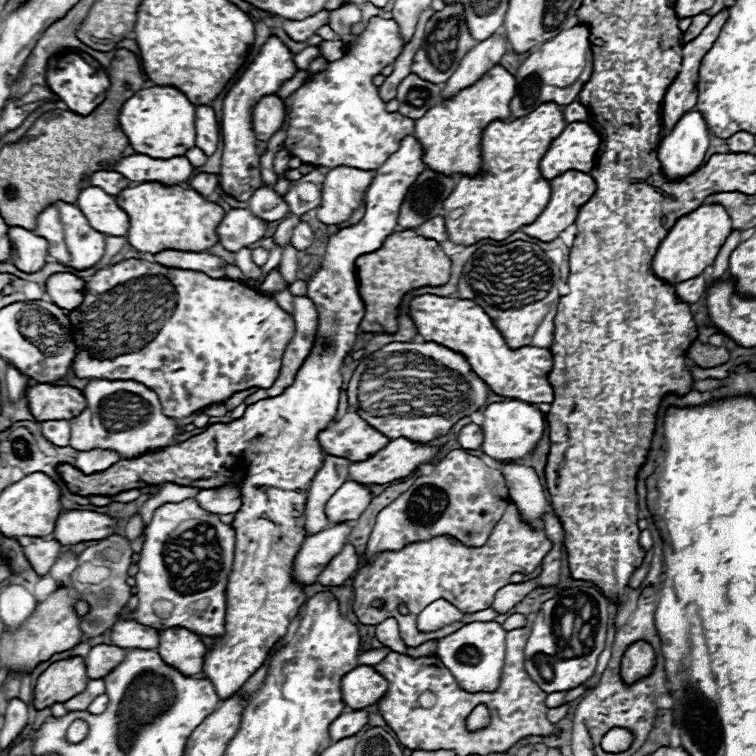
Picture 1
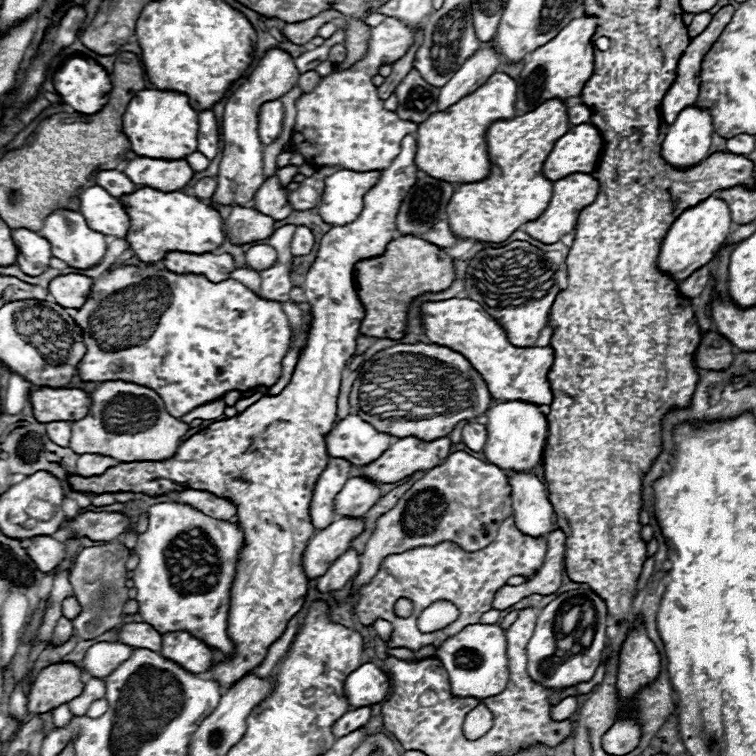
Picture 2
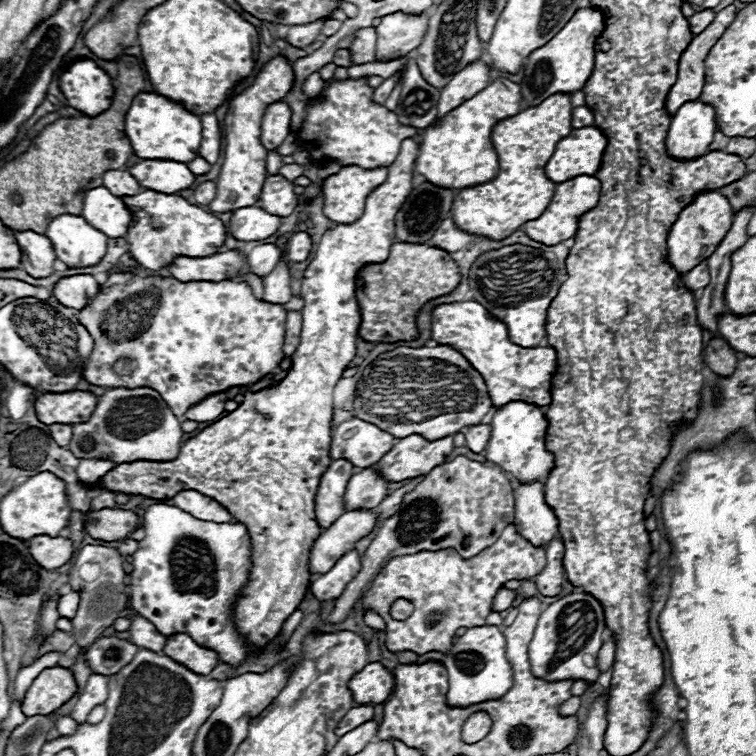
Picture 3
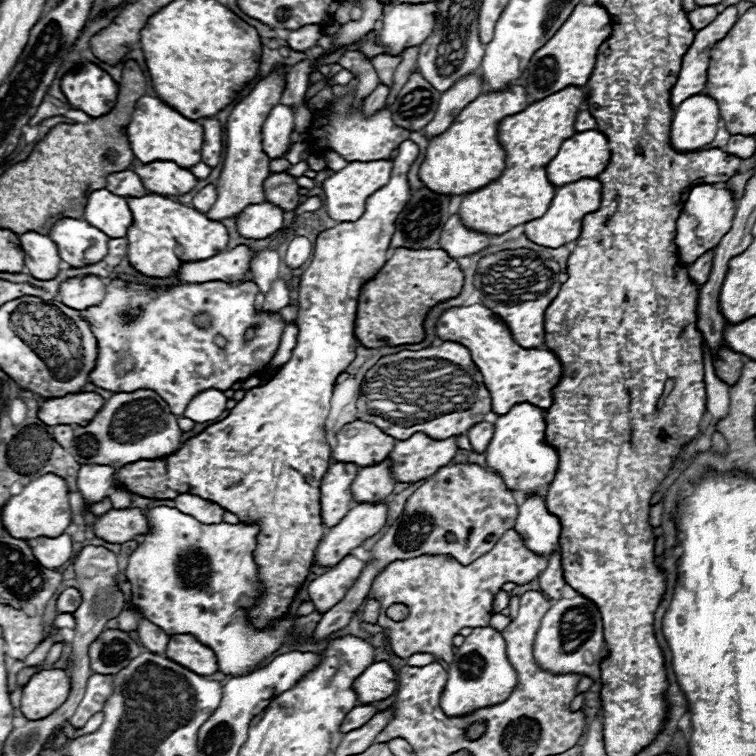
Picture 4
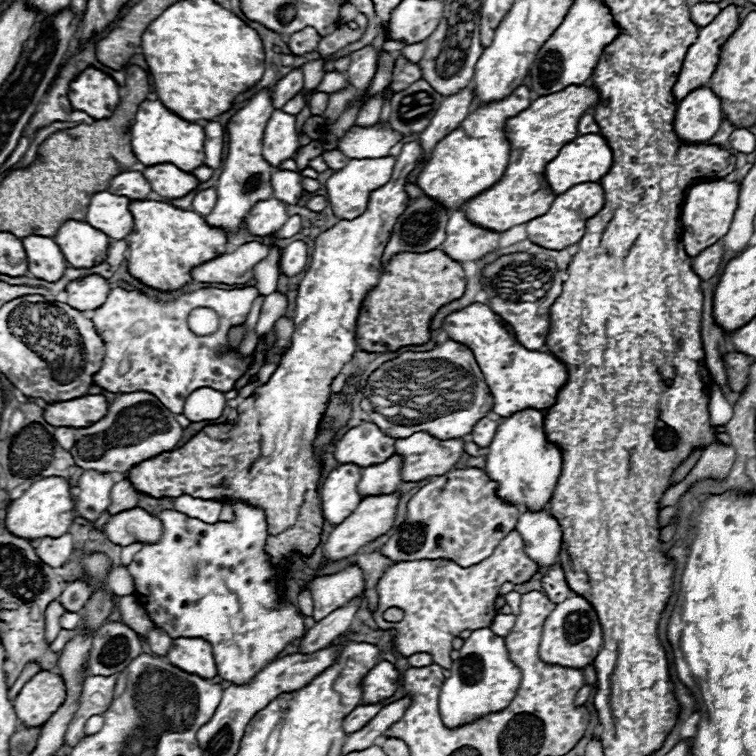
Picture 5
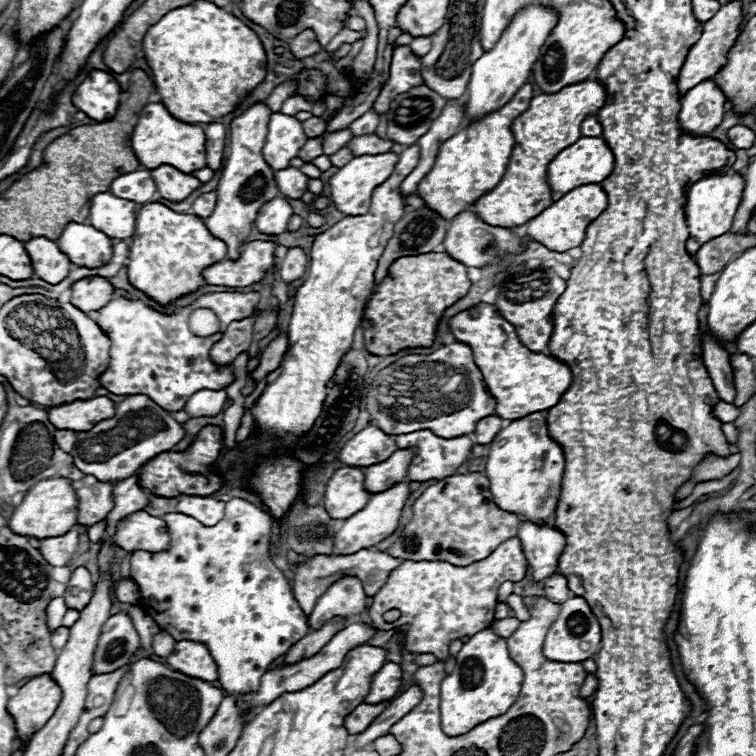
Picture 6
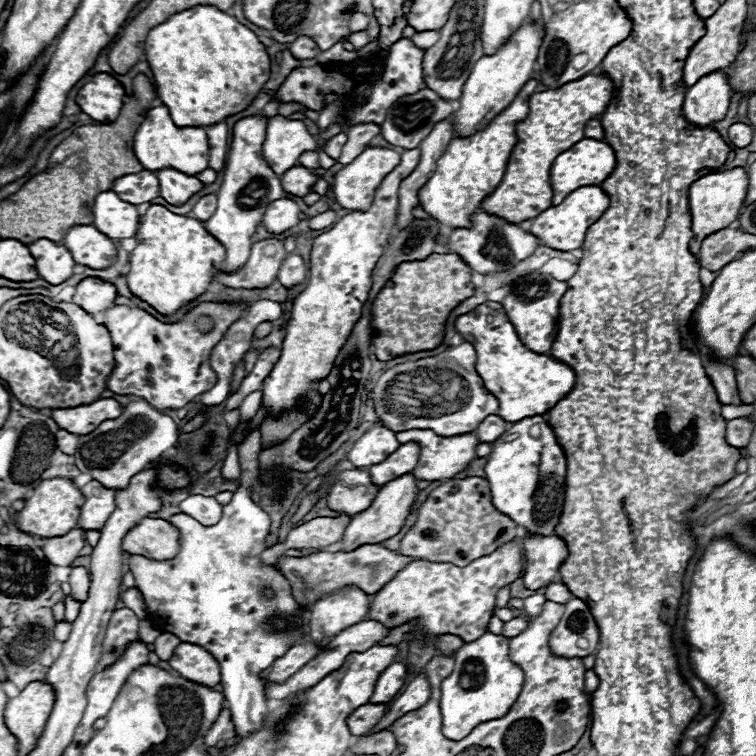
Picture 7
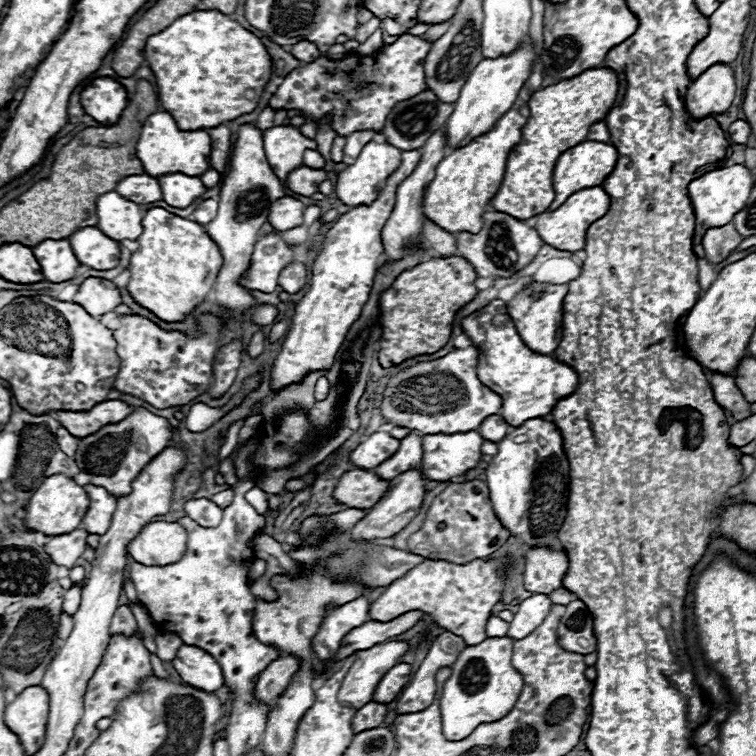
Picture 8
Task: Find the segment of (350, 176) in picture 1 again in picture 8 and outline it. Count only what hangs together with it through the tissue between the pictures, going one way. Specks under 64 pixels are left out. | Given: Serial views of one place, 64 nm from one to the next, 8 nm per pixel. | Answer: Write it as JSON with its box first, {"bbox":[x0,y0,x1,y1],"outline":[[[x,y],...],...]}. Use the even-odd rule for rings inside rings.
{"bbox":[334,140,402,206],"outline":[[[370,140],[362,148],[360,156],[356,158],[356,162],[338,174],[338,180],[336,180],[336,186],[334,186],[336,196],[348,206],[372,204],[378,198],[378,194],[382,192],[382,188],[386,184],[386,178],[392,172],[396,172],[400,162],[402,162],[402,150],[400,148],[396,148],[396,146],[388,144],[388,142],[374,142],[374,140]]]}

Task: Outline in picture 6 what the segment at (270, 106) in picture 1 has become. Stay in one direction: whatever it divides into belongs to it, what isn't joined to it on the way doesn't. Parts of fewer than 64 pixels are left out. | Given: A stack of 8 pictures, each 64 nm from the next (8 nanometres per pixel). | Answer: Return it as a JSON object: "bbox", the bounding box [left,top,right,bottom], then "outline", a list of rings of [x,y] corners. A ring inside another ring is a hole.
{"bbox":[264,112,308,170],"outline":[[[274,112],[268,122],[268,134],[264,142],[264,160],[272,166],[272,170],[284,170],[290,166],[290,160],[298,156],[300,148],[308,142],[304,134],[302,122],[294,116]]]}

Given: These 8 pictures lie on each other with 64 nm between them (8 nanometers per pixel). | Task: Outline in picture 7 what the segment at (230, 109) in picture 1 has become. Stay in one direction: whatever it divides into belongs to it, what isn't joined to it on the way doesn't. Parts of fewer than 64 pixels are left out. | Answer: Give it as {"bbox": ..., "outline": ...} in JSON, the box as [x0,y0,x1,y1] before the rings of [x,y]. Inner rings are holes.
{"bbox":[204,116,284,274],"outline":[[[262,116],[242,118],[240,122],[234,124],[224,178],[218,190],[218,206],[214,216],[204,222],[204,228],[226,248],[226,258],[224,258],[226,274],[234,274],[236,270],[244,268],[250,256],[250,248],[254,244],[252,236],[256,228],[262,224],[266,206],[276,198],[284,196],[280,178],[272,172],[272,168],[262,156],[264,138],[266,138],[266,120]]]}

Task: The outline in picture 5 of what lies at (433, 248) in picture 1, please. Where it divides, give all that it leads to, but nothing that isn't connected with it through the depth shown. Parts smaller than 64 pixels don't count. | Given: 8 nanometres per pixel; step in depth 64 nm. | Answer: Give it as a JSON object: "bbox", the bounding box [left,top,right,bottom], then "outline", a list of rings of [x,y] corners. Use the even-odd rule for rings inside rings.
{"bbox":[356,250,466,352],"outline":[[[430,250],[424,254],[396,254],[396,258],[392,258],[392,262],[388,262],[388,266],[384,268],[384,274],[380,276],[376,288],[372,288],[362,302],[356,326],[356,342],[366,352],[396,352],[402,346],[426,344],[430,340],[430,322],[436,312],[452,300],[458,300],[464,290],[466,276],[462,264],[448,258],[442,250]]]}

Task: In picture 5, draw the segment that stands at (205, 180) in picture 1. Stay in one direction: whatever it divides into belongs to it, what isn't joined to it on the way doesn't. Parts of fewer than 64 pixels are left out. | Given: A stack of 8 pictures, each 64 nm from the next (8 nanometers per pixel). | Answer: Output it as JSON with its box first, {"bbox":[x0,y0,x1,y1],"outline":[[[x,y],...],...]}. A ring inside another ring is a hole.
{"bbox":[192,188,216,216],"outline":[[[208,188],[208,190],[202,190],[202,192],[196,194],[196,198],[192,202],[192,210],[196,210],[198,214],[208,216],[212,212],[214,204],[216,204],[216,190]]]}

